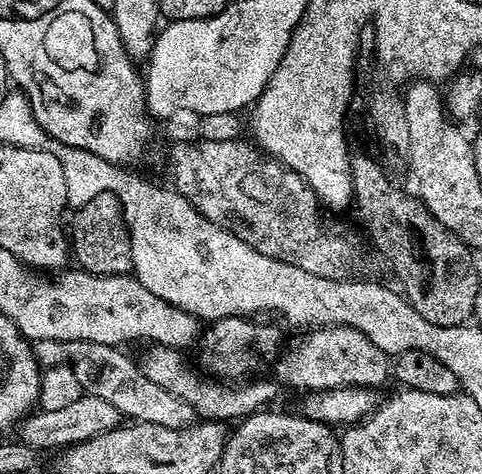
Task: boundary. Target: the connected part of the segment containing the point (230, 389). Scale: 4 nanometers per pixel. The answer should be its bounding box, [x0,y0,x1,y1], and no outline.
[140,345,280,421]

